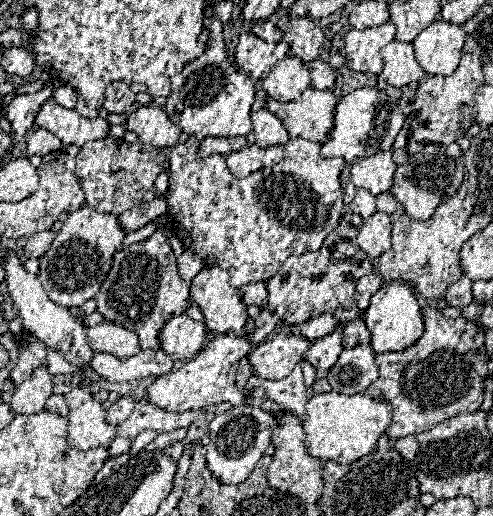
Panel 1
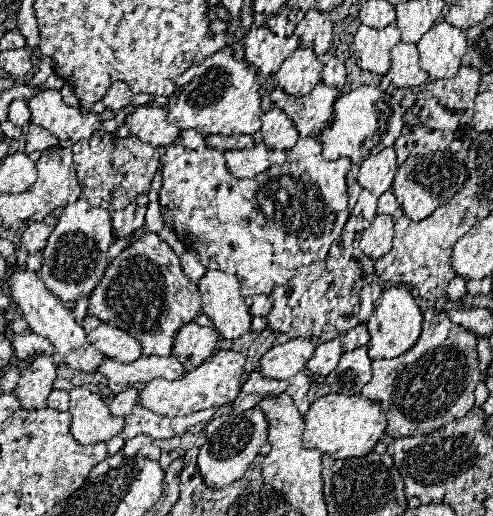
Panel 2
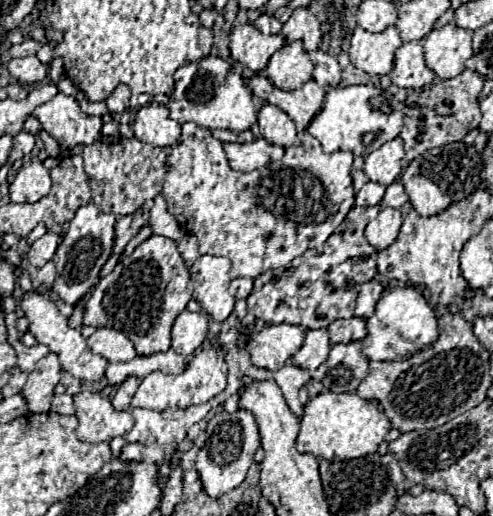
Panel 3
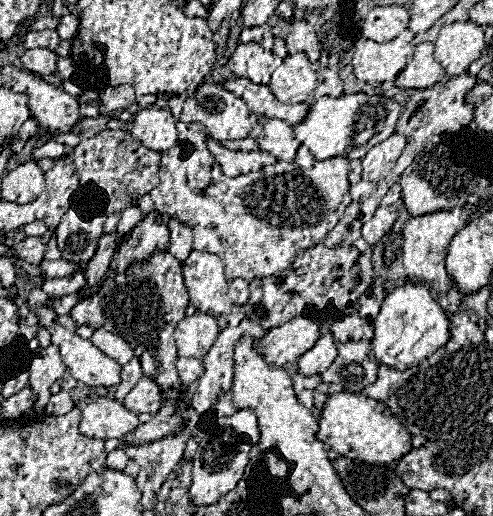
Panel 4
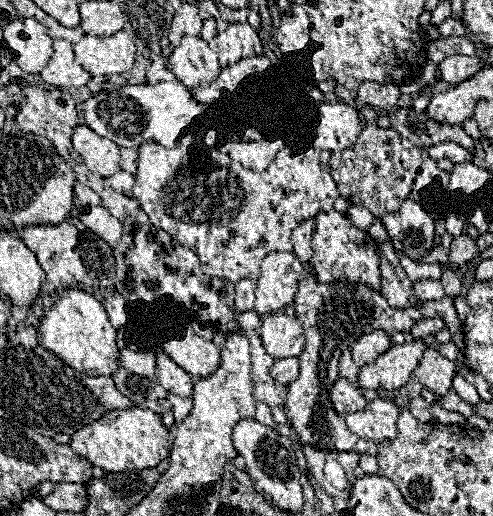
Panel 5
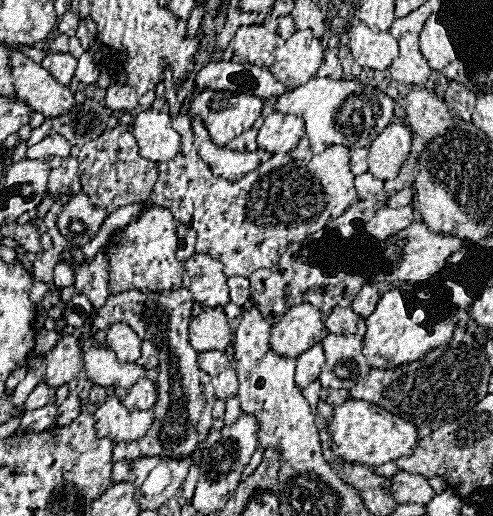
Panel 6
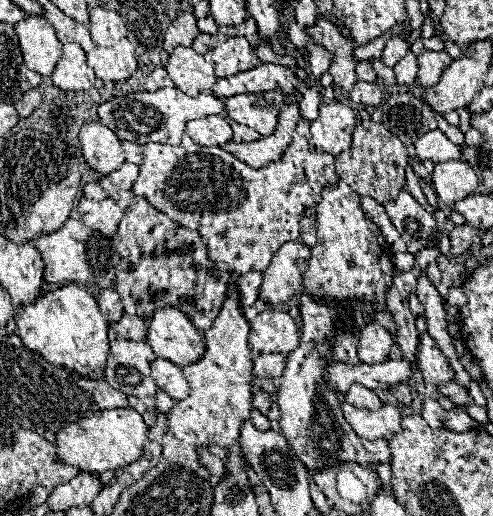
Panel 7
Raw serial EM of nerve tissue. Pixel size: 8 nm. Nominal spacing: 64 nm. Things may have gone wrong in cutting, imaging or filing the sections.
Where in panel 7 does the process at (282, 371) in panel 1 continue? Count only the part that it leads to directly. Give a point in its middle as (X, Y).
(172, 337)

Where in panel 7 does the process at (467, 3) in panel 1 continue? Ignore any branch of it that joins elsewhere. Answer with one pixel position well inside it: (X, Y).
(0, 6)

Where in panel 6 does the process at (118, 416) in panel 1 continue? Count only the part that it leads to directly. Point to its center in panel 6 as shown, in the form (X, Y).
(149, 356)

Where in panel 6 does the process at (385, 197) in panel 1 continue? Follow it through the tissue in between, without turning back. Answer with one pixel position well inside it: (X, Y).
(405, 196)

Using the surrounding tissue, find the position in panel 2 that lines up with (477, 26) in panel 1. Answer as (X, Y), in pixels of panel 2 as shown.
(477, 32)

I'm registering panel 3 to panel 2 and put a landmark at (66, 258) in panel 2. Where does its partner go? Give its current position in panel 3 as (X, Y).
(72, 267)

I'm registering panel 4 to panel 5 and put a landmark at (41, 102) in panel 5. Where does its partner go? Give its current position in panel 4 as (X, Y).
(441, 101)

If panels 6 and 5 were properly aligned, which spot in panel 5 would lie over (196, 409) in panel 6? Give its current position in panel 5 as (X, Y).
(299, 414)

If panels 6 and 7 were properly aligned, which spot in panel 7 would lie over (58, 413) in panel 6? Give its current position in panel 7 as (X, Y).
(443, 414)

